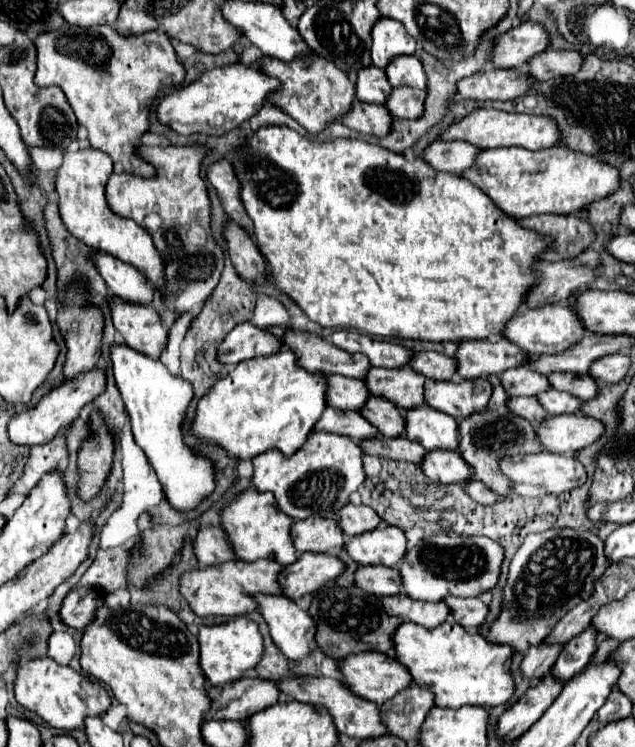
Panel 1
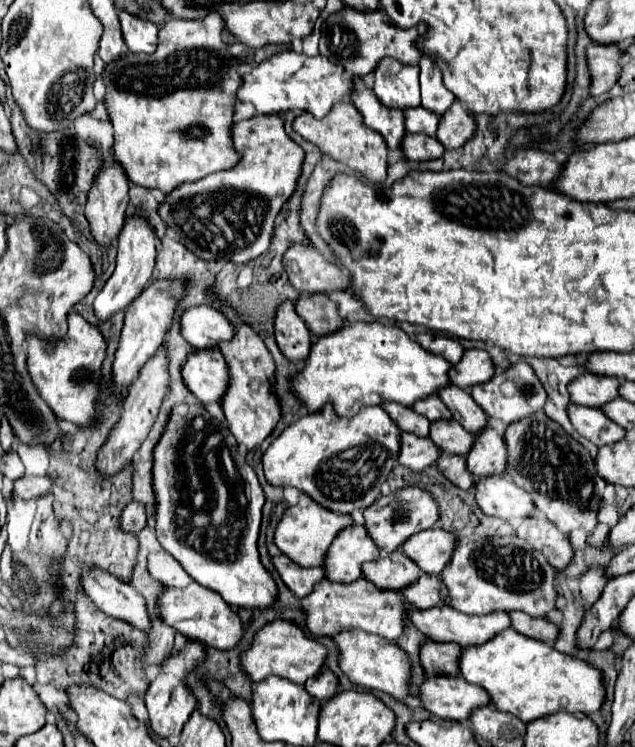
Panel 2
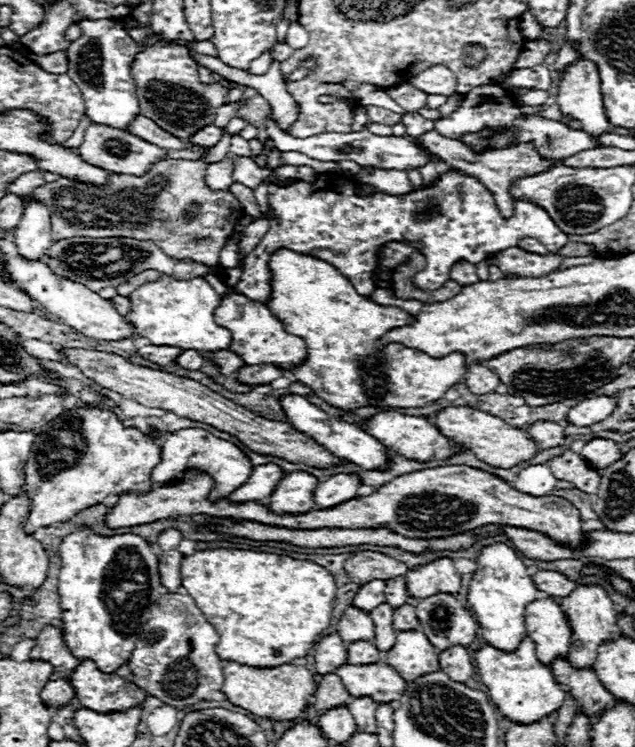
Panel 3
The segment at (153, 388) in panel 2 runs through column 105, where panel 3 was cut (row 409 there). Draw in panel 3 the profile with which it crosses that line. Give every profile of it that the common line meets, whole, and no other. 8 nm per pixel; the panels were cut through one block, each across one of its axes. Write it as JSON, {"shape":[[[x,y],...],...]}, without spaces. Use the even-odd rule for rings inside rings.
{"shape":[[[452,406],[452,408],[444,408],[442,412],[434,414],[434,424],[444,432],[444,436],[450,436],[452,440],[462,442],[462,446],[466,450],[470,450],[472,454],[476,454],[480,460],[484,460],[490,466],[498,466],[498,468],[512,468],[520,462],[532,460],[538,454],[538,446],[536,442],[520,428],[514,428],[510,424],[506,424],[504,420],[500,420],[498,416],[468,408],[468,406]]]}

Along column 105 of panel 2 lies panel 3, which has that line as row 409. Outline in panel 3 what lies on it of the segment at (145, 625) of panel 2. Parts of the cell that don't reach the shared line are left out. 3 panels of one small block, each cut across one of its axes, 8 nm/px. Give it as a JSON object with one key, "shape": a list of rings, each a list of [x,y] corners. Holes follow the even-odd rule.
{"shape":[[[608,396],[586,398],[578,406],[570,408],[570,412],[566,414],[566,422],[574,424],[578,428],[590,426],[590,424],[596,424],[596,422],[604,420],[606,416],[610,416],[614,406],[616,406],[616,400],[608,398]]]}

